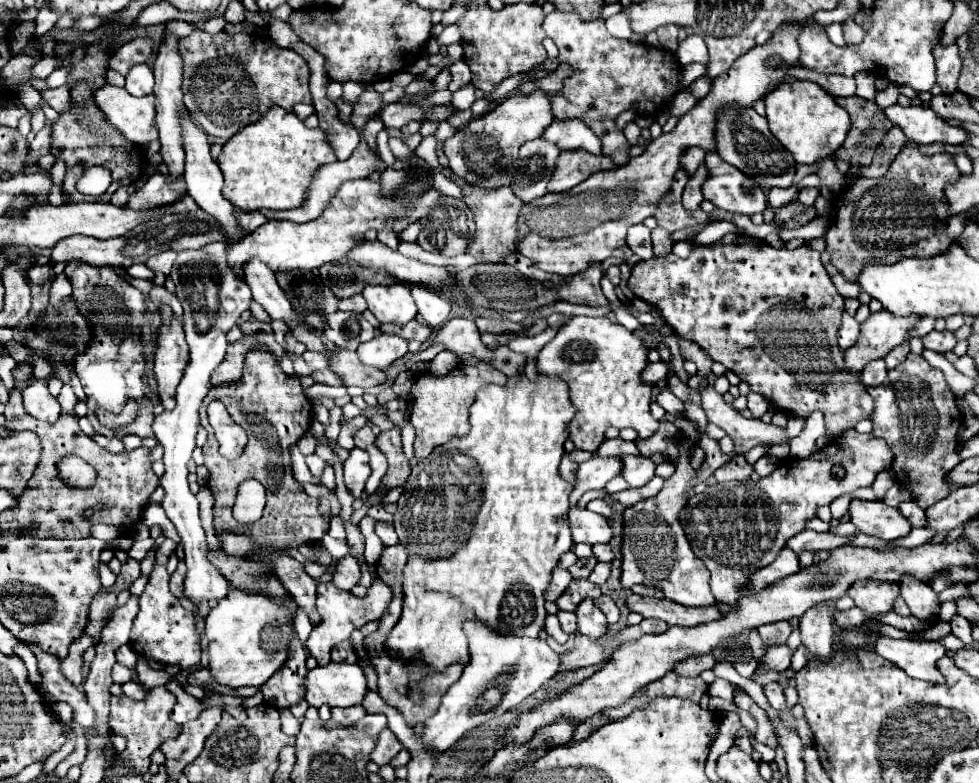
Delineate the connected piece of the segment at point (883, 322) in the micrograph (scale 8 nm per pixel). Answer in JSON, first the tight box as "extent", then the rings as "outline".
{"extent":[844,310,920,374],"outline":[[[888,310],[872,312],[862,324],[856,346],[844,352],[844,368],[852,374],[860,374],[862,368],[878,358],[884,358],[892,348],[906,342],[910,330],[920,322],[920,316],[898,318]]]}

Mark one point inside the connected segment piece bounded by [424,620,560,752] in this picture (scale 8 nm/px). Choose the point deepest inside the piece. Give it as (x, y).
(503, 670)

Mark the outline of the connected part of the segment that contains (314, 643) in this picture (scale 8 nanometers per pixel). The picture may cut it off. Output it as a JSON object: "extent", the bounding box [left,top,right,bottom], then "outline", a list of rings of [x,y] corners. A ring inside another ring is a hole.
{"extent":[306,578,392,666],"outline":[[[378,578],[372,582],[372,586],[368,588],[368,594],[364,598],[356,598],[354,594],[346,592],[346,590],[338,590],[336,586],[332,586],[332,582],[324,584],[320,582],[318,584],[318,600],[316,600],[316,606],[318,606],[318,612],[322,616],[322,620],[312,628],[310,632],[310,638],[306,640],[306,650],[310,652],[310,656],[316,658],[318,666],[324,666],[330,662],[330,650],[332,646],[340,644],[342,640],[348,640],[350,634],[358,628],[362,628],[366,622],[372,622],[372,620],[380,620],[384,616],[384,610],[388,608],[388,602],[392,598],[392,590],[382,584]]]}

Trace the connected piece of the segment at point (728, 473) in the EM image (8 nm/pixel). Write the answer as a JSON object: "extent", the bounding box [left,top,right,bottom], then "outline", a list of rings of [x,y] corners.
{"extent":[714,456,752,484],"outline":[[[734,456],[728,464],[720,466],[714,472],[714,478],[716,478],[716,482],[724,484],[724,482],[732,482],[732,480],[746,480],[746,478],[750,478],[750,474],[752,474],[752,466],[746,464],[744,456]]]}

